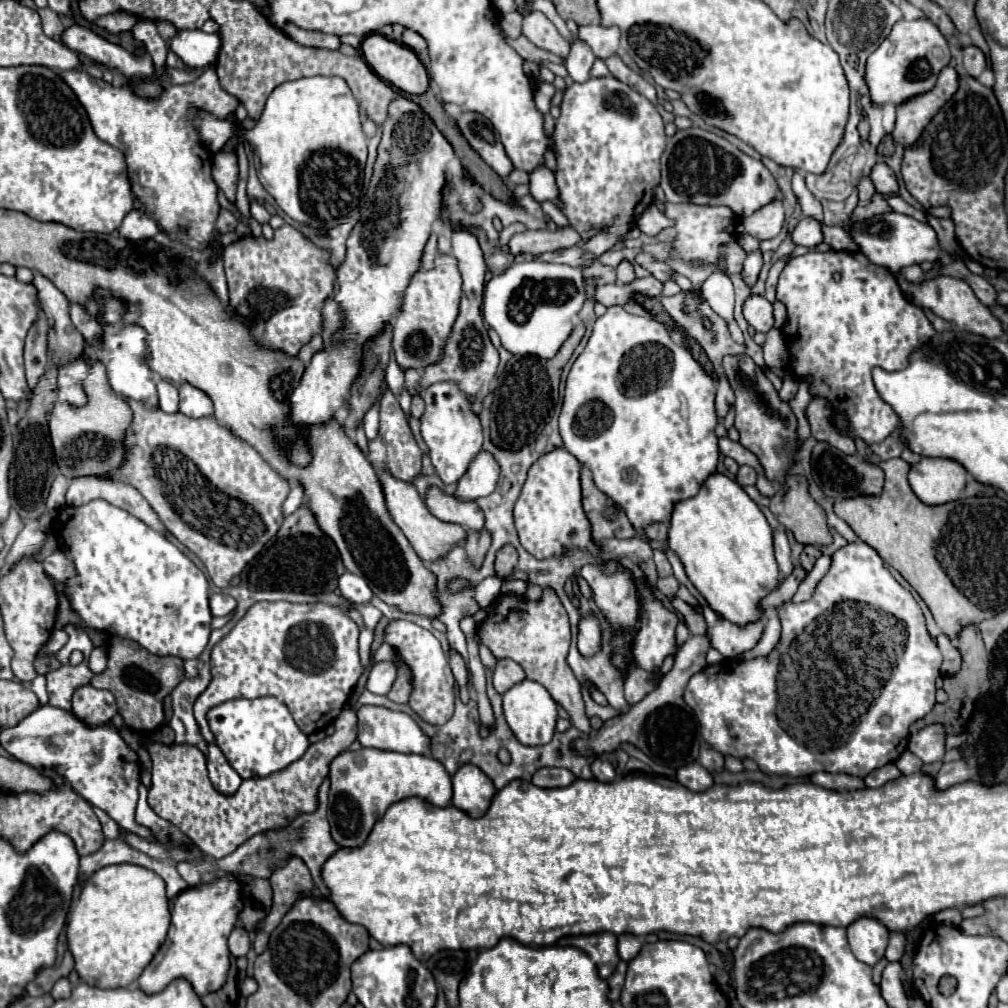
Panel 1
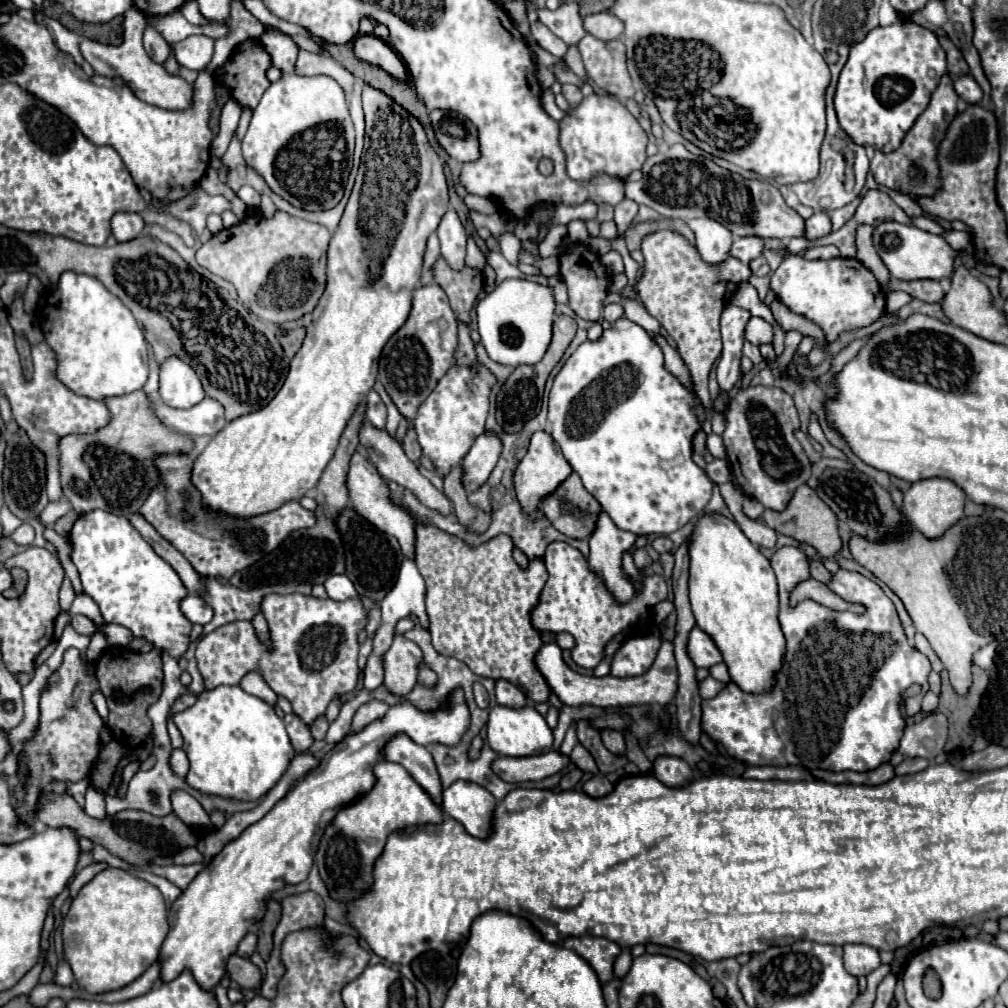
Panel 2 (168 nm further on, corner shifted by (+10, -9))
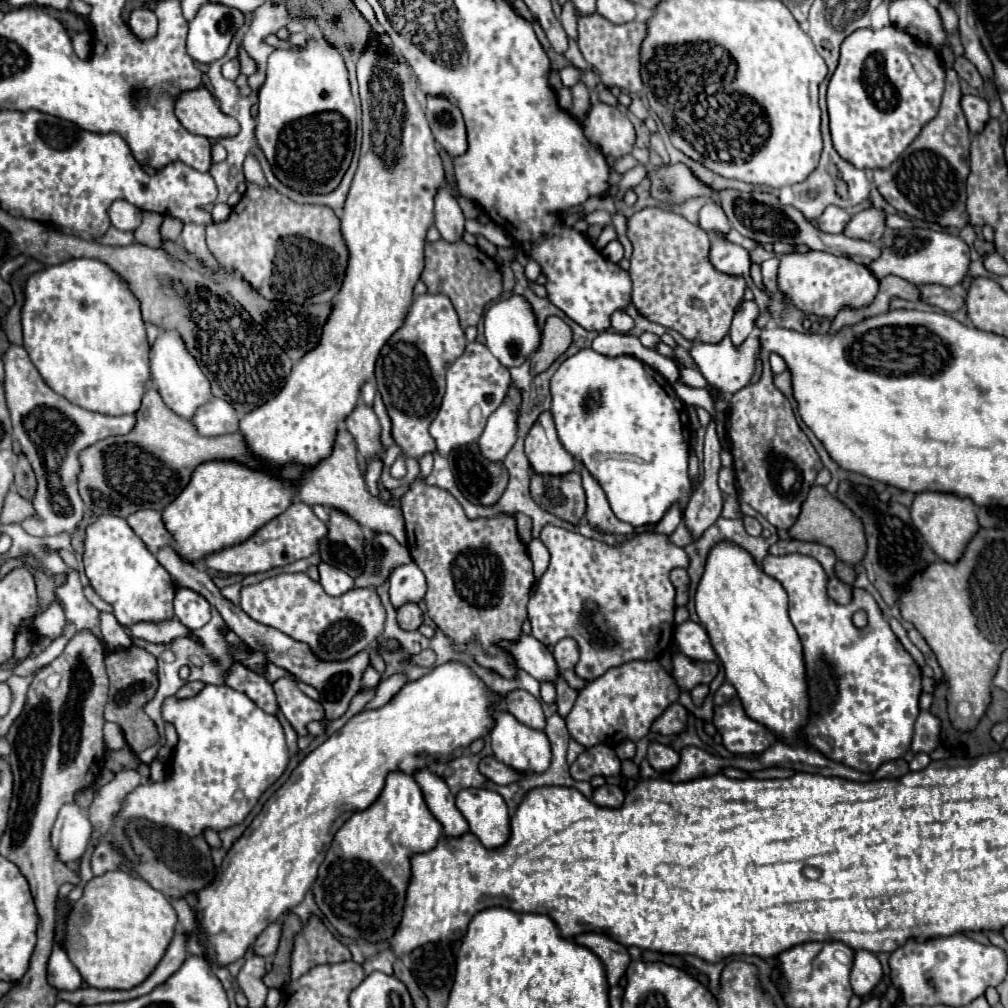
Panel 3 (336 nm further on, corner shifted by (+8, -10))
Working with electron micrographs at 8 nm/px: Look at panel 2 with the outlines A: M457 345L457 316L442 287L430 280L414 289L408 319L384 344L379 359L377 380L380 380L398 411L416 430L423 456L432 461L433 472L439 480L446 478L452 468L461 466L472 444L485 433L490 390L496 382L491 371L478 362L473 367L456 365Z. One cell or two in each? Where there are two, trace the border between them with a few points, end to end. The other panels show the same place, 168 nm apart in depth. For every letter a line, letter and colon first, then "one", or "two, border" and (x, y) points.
A: two, border (454, 364), (437, 381), (430, 393), (417, 407), (411, 423)

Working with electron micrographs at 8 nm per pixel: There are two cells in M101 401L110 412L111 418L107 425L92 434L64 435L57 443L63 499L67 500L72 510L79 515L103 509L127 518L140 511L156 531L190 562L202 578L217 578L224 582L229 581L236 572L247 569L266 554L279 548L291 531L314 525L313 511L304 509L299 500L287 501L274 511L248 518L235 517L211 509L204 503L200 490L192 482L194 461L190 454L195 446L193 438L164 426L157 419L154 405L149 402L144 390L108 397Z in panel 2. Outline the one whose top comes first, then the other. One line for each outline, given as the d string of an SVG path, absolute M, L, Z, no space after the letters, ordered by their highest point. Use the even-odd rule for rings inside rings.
M144 390L101 399L110 412L110 420L92 434L68 434L57 443L59 478L63 499L82 515L103 509L129 517L139 512L148 494L159 482L154 459L157 453L191 452L195 446L190 436L164 426L154 413Z
M191 452L157 453L154 459L159 482L153 487L140 510L156 531L169 541L202 578L227 582L266 554L279 548L291 531L312 527L313 511L306 510L299 500L290 500L269 513L254 517L235 517L211 509L204 503L200 490L192 482Z

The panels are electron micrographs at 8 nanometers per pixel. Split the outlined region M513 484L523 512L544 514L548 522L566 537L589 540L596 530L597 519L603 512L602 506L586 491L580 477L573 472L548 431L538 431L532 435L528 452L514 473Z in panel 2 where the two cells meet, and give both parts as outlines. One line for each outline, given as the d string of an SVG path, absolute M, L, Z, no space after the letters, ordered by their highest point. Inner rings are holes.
M543 430L534 433L528 452L520 460L513 476L516 498L519 499L523 512L526 514L530 514L528 511L534 511L533 514L540 513L544 498L552 495L571 473L573 473L573 470L570 463L566 461L562 450L553 437L549 435L549 432Z
M573 472L560 487L541 504L541 514L556 530L572 539L586 539L596 530L602 506Z

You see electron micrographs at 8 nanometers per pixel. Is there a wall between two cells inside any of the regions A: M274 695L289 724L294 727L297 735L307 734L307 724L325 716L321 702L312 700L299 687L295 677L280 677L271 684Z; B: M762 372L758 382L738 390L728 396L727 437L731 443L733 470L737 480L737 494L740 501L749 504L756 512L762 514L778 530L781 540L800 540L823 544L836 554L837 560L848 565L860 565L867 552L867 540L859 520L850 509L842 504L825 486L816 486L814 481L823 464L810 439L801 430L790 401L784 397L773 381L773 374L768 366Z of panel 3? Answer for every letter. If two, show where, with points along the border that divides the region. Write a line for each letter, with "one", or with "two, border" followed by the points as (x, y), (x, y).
A: one
B: two, border (814, 484), (810, 488), (797, 517), (788, 530), (788, 533), (793, 538)

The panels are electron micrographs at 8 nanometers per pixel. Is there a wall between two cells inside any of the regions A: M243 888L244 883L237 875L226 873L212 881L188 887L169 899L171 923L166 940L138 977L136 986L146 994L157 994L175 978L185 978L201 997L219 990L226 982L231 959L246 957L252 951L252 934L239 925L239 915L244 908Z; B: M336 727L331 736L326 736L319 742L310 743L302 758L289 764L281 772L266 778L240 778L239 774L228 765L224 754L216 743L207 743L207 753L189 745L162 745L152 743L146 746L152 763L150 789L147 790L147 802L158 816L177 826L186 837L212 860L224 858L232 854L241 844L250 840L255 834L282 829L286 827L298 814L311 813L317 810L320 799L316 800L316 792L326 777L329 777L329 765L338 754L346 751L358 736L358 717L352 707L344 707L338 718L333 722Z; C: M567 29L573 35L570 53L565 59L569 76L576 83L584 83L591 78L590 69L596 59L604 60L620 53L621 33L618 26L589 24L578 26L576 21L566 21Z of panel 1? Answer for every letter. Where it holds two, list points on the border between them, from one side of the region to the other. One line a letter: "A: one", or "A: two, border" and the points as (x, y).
A: two, border (239, 925), (229, 933), (227, 938), (227, 946), (232, 957)
B: two, border (205, 753), (205, 766), (209, 781), (218, 791), (224, 795), (231, 795), (243, 779)
C: two, border (579, 26), (577, 35), (591, 49), (596, 58)

